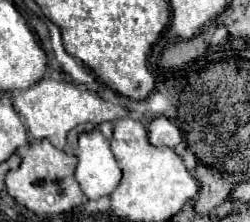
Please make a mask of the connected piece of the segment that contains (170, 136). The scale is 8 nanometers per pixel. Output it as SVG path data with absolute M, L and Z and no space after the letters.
M156 116L146 124L146 132L148 132L148 142L152 146L168 146L168 148L176 148L182 142L182 134L180 130L164 116Z

